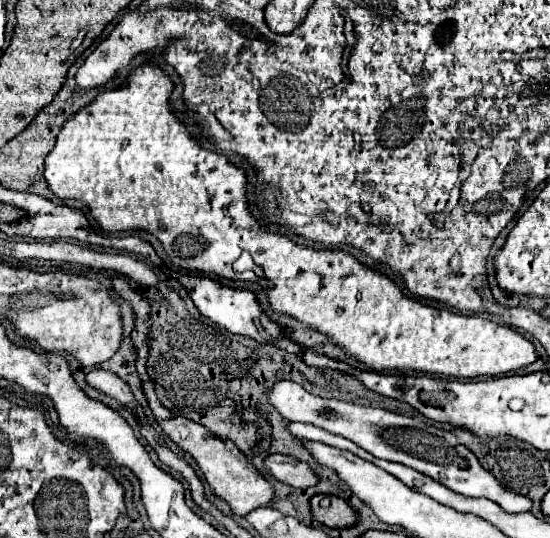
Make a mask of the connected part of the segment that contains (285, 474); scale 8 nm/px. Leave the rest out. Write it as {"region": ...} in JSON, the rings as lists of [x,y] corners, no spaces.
{"region":[[[271,455],[265,459],[269,471],[275,479],[291,485],[291,487],[313,487],[319,477],[315,471],[305,463],[289,455]]]}

